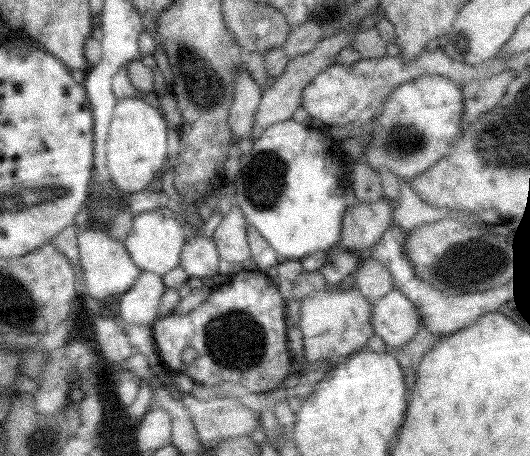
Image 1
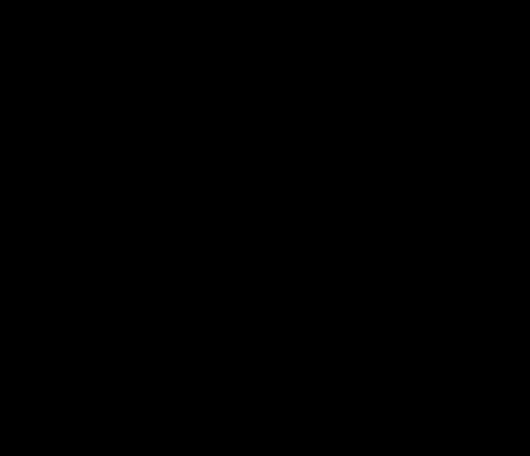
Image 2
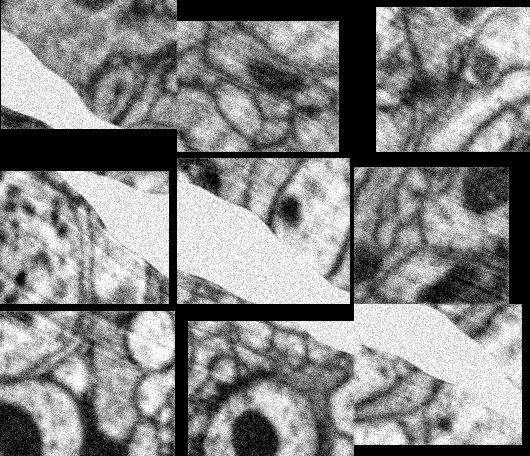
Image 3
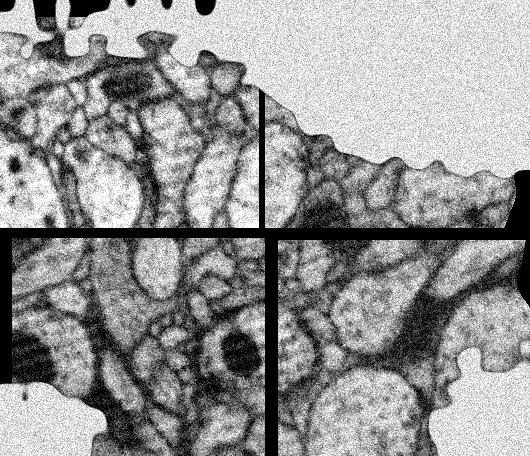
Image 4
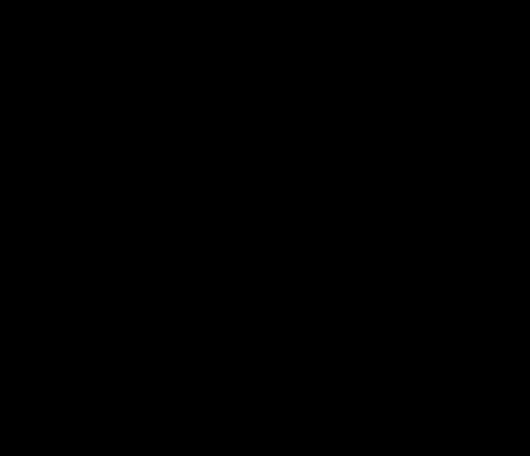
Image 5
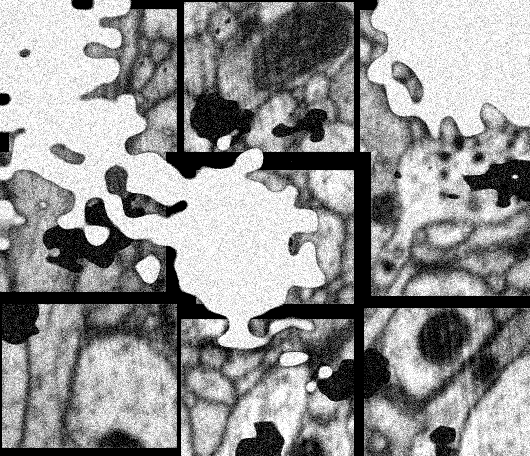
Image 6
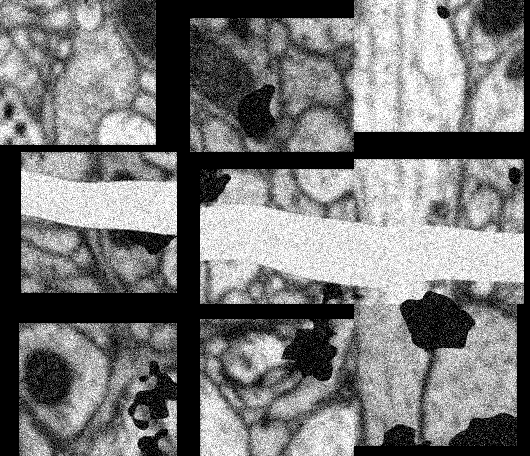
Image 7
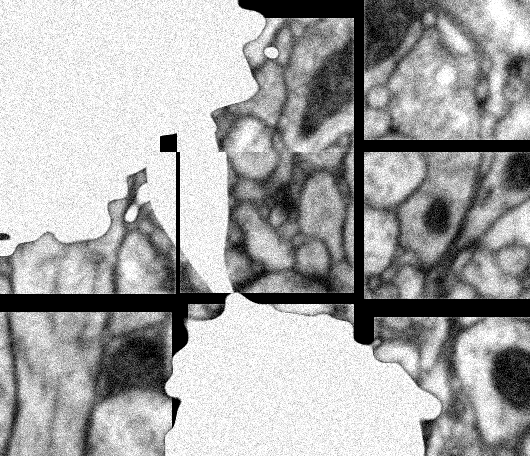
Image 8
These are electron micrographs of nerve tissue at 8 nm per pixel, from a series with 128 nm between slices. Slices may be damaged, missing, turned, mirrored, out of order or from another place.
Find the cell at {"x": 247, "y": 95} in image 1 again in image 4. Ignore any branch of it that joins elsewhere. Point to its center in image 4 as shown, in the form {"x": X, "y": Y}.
{"x": 190, "y": 78}

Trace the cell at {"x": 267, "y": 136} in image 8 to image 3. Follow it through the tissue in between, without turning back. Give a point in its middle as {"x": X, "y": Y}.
{"x": 312, "y": 217}

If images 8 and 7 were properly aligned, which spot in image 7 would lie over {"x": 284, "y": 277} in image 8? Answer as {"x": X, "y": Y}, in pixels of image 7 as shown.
{"x": 252, "y": 327}

